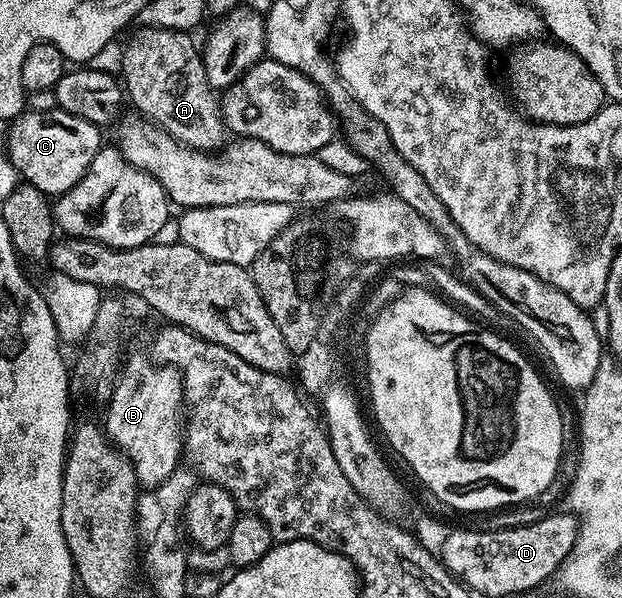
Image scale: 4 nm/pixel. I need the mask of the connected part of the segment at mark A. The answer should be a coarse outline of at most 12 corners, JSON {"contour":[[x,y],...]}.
{"contour":[[146,29],[120,57],[139,116],[199,151],[224,114],[183,29]]}

